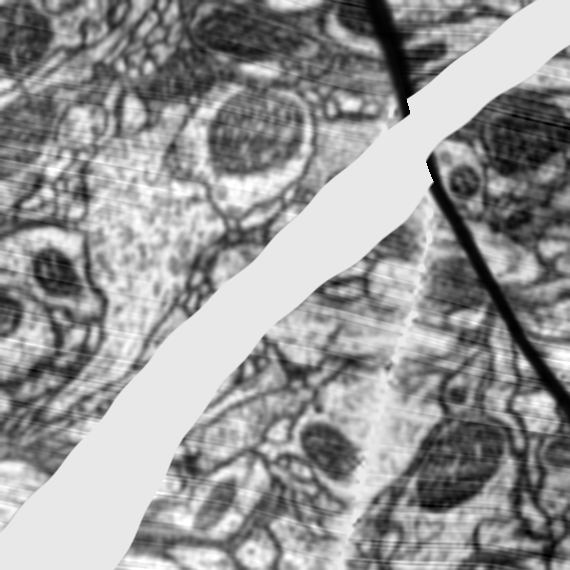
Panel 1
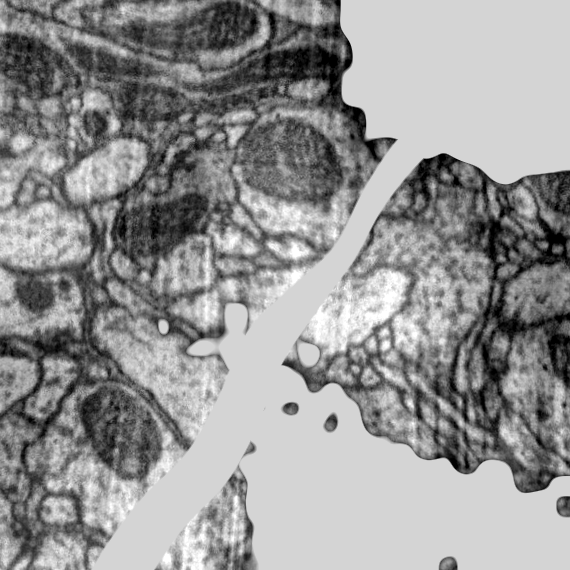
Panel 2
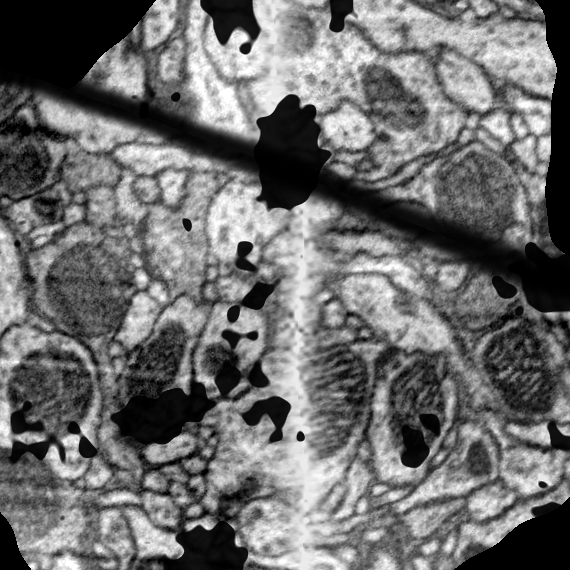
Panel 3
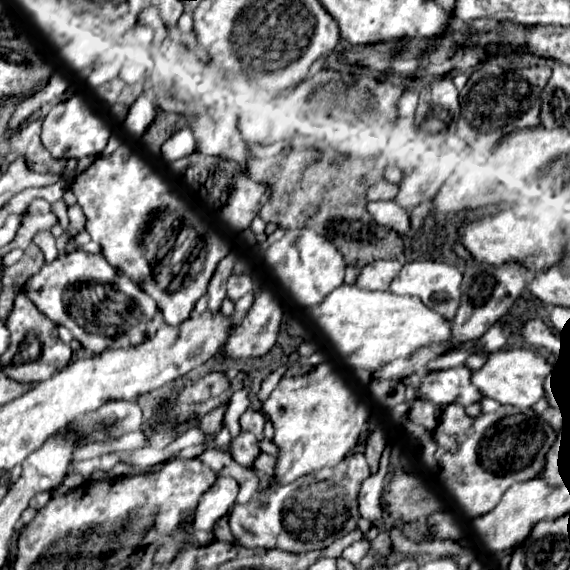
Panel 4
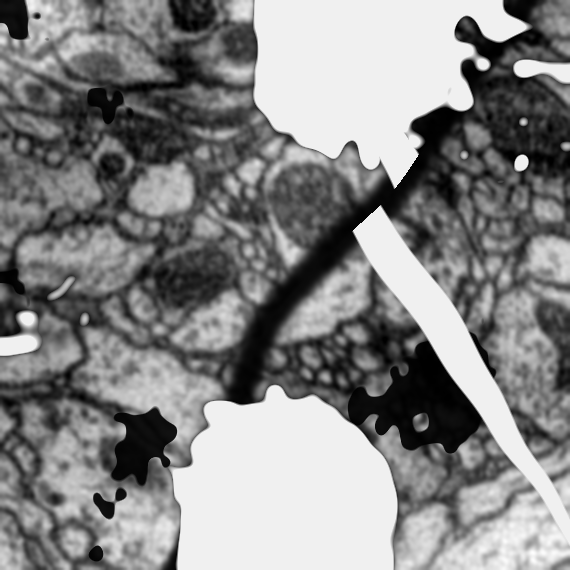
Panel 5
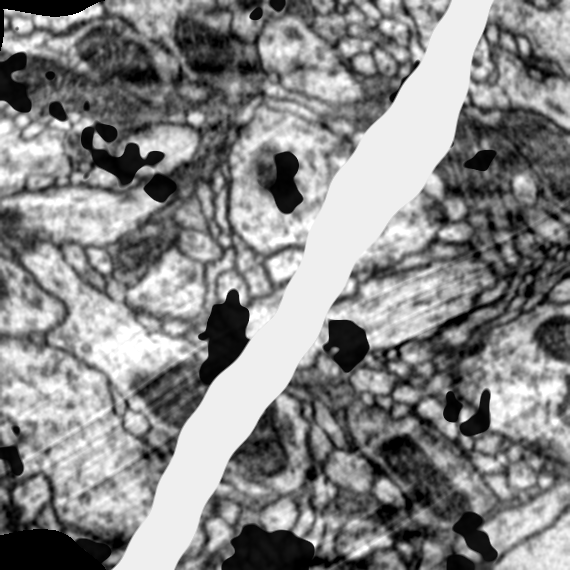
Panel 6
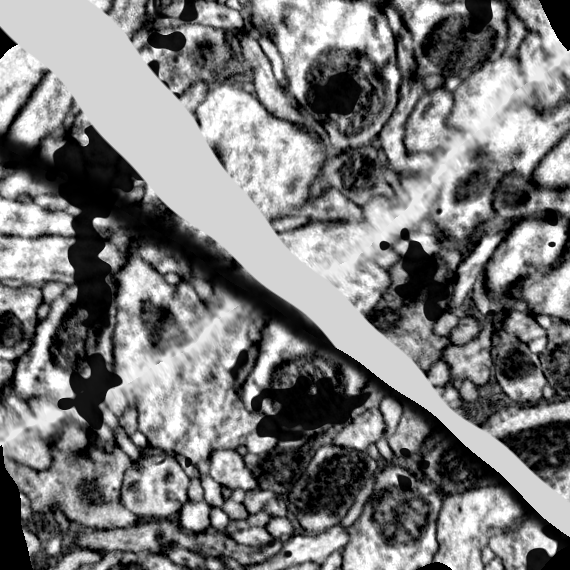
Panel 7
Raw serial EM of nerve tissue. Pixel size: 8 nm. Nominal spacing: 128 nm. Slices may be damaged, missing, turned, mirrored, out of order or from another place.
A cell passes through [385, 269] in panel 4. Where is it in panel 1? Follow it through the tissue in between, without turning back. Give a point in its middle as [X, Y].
[466, 320]

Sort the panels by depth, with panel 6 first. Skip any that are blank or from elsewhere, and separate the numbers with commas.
6, 5, 2, 1, 7, 4, 3

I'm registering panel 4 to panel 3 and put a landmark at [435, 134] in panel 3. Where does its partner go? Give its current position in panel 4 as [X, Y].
[391, 493]

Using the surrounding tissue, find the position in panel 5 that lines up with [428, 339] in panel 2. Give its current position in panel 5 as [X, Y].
[387, 334]

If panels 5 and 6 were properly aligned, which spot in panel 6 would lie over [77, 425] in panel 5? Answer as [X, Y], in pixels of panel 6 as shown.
[64, 386]

